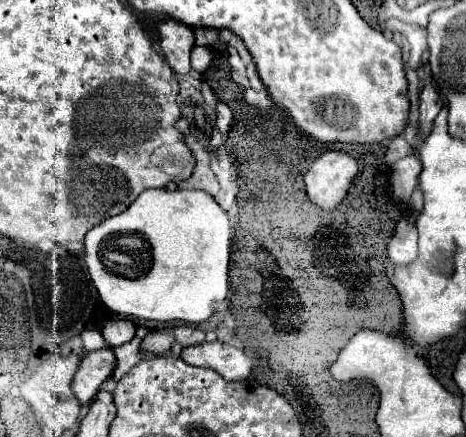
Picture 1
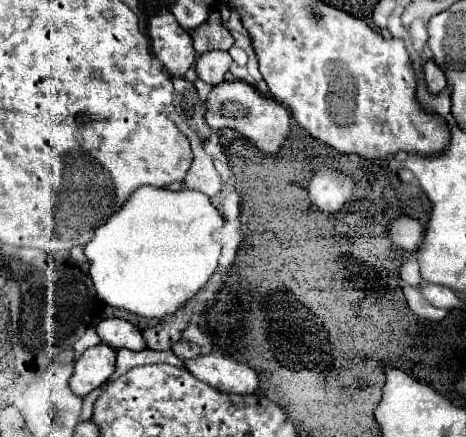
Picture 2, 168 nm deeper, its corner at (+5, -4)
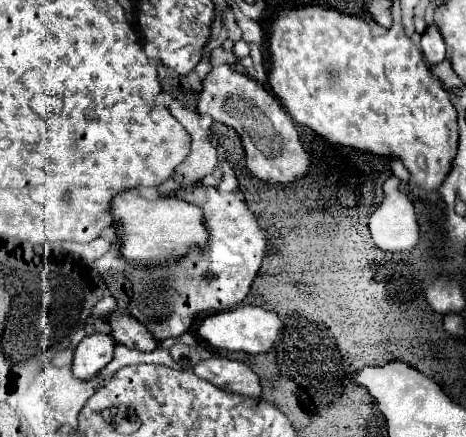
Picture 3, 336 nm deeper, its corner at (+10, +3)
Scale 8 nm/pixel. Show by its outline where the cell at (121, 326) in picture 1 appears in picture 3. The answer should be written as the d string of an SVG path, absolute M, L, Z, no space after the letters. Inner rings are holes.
M110 312L110 314L106 314L106 320L112 328L112 338L116 342L120 342L128 348L144 350L144 352L150 352L152 348L156 348L156 340L148 332L148 328L144 324L136 322L130 314Z

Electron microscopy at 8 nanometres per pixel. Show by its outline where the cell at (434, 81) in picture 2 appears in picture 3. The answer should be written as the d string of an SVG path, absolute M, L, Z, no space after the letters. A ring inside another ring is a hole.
M428 26L422 34L422 52L430 64L438 64L446 58L446 46L436 26Z

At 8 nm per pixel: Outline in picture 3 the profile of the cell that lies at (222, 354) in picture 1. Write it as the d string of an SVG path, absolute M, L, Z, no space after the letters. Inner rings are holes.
M212 356L212 358L200 360L192 370L198 378L208 380L210 384L222 390L242 394L242 396L252 396L252 398L260 396L260 390L262 390L260 380L244 362Z

